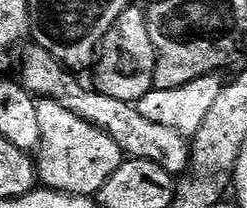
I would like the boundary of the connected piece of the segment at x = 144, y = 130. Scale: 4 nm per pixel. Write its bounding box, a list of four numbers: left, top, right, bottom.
[18,46,190,173]

